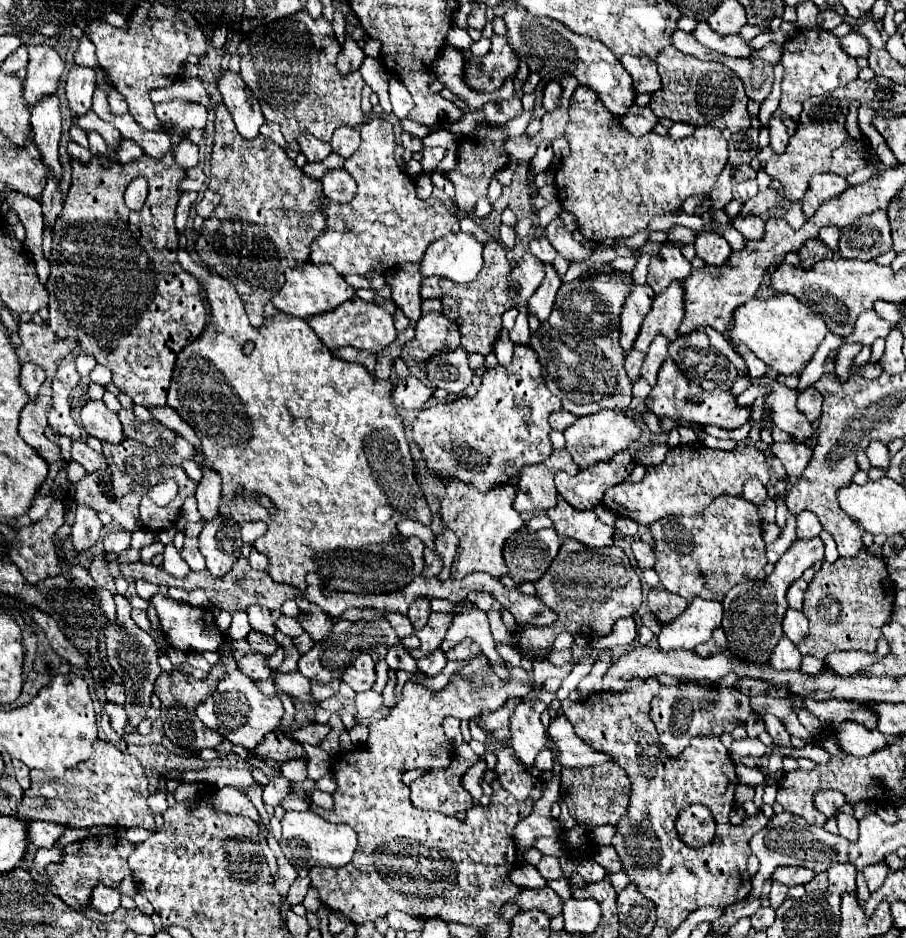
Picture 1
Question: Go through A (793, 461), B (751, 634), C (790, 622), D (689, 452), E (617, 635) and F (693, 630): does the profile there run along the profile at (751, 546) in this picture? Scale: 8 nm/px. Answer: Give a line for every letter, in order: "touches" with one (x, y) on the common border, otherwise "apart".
A: apart
B: touches (743, 582)
C: apart
D: touches (697, 514)
E: apart
F: touches (705, 598)

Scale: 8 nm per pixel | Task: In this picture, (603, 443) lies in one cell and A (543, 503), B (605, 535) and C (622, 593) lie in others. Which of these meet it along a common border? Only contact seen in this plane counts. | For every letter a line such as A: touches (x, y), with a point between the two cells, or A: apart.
A: touches (572, 458)
B: apart
C: apart

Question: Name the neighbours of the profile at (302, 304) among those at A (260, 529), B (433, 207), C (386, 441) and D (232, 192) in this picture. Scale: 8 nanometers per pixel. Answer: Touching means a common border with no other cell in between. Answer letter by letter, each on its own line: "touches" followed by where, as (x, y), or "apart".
A: apart
B: touches (330, 264)
C: touches (292, 315)
D: touches (284, 276)

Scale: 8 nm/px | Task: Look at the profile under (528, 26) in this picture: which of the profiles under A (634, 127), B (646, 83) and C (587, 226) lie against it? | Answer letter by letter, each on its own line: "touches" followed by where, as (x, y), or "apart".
A: touches (623, 112)
B: touches (628, 74)
C: touches (597, 97)

